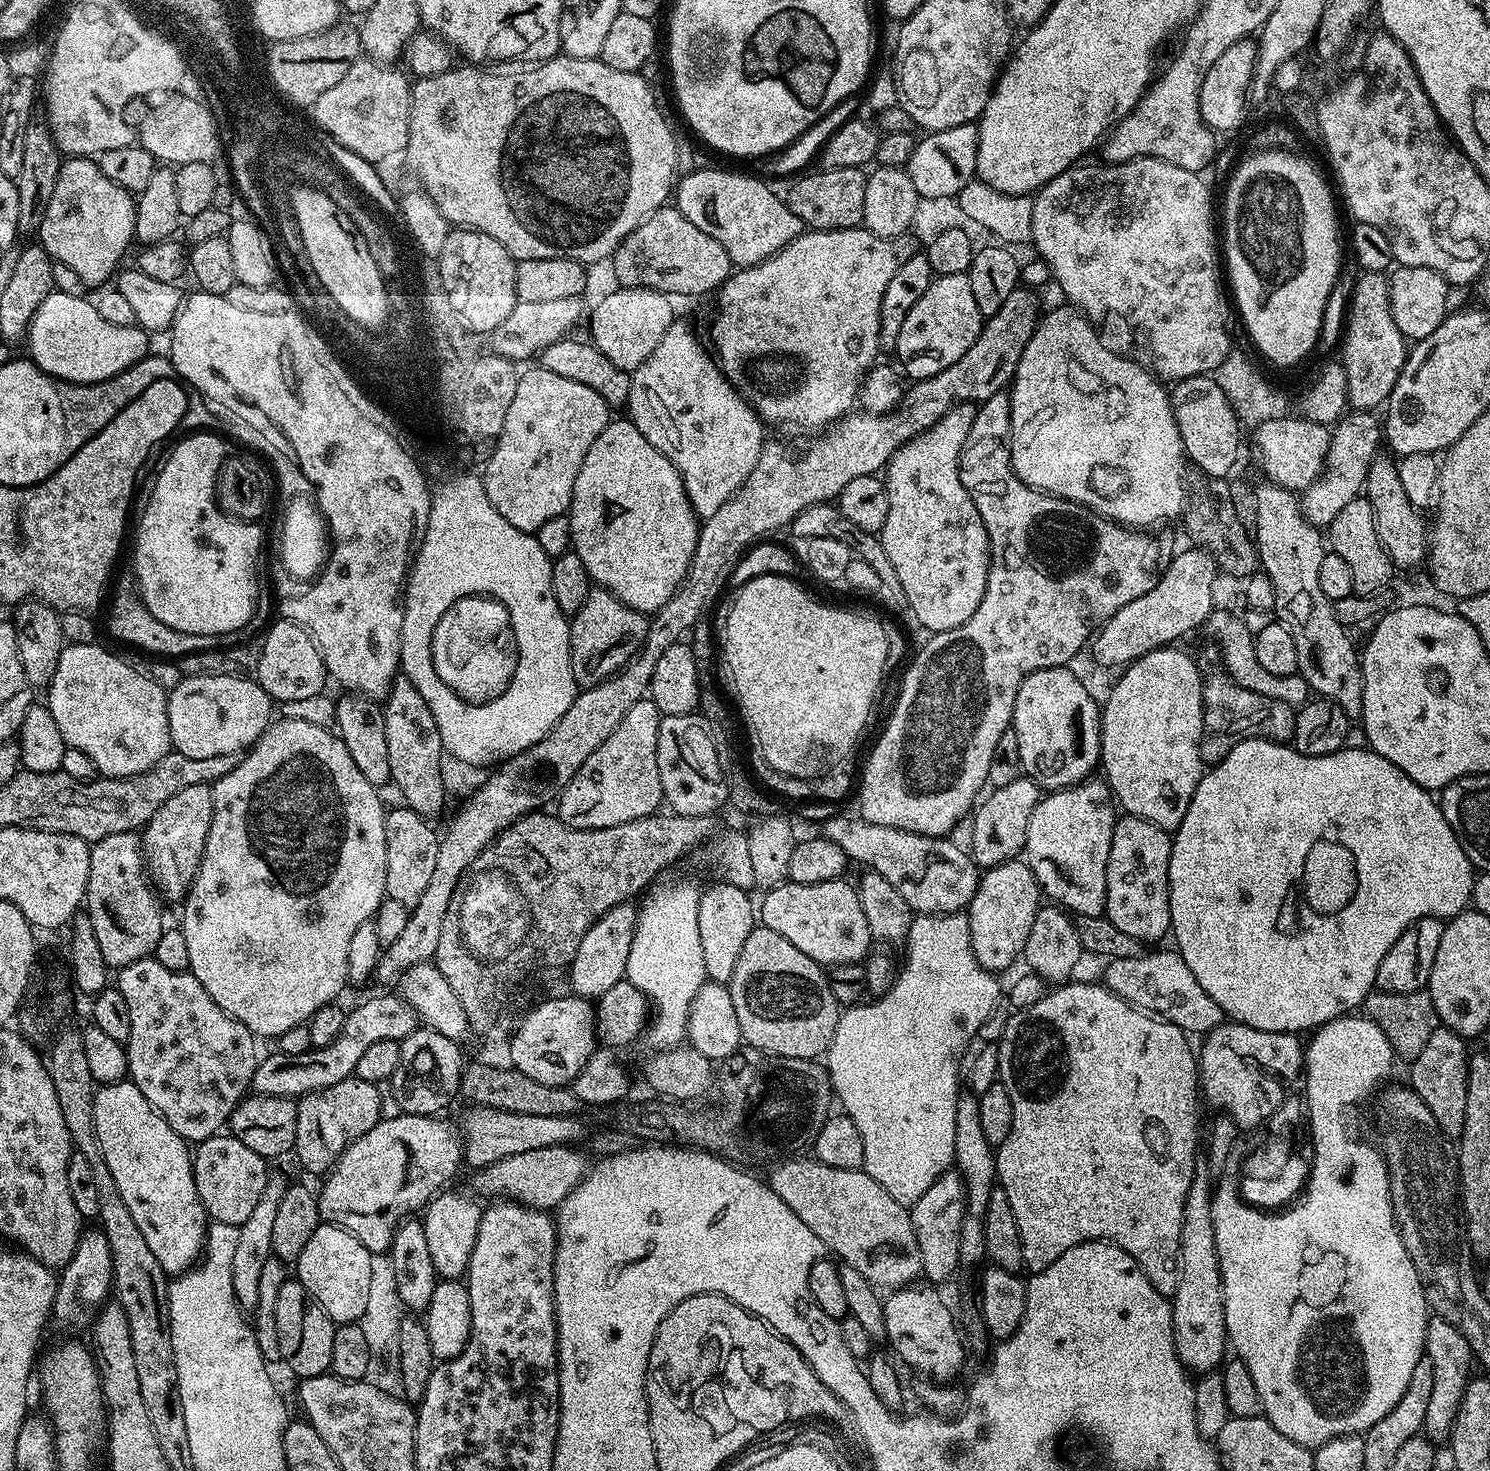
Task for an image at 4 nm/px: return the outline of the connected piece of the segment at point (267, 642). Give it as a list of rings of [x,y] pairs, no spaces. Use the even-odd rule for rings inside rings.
[[[283,618],[277,620],[272,629],[269,627],[263,633],[264,645],[260,648],[260,661],[256,664],[255,679],[273,701],[312,700],[323,690],[324,680],[329,679],[329,674],[316,649],[316,643],[308,635],[306,628],[300,628],[292,621]]]

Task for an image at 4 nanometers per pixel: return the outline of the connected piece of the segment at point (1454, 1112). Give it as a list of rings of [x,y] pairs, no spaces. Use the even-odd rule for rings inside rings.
[[[1438,1027],[1427,1040],[1422,1054],[1418,1054],[1418,1058],[1410,1064],[1410,1087],[1416,1091],[1418,1098],[1422,1098],[1422,1102],[1426,1102],[1426,1106],[1430,1106],[1434,1122],[1438,1122],[1438,1126],[1449,1138],[1459,1138],[1466,1122],[1466,1078],[1470,1049],[1464,1044],[1467,1044],[1465,1037],[1451,1032],[1449,1028]]]

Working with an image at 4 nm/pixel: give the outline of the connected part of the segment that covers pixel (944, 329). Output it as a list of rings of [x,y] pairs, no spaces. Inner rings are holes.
[[[968,275],[936,276],[926,294],[922,294],[922,298],[910,306],[910,314],[906,314],[902,330],[898,330],[894,355],[900,359],[899,367],[903,375],[915,382],[934,378],[942,374],[946,366],[954,366],[954,362],[958,362],[958,358],[962,358],[962,354],[974,346],[978,334],[984,328],[985,319],[978,310],[978,302],[974,302]]]

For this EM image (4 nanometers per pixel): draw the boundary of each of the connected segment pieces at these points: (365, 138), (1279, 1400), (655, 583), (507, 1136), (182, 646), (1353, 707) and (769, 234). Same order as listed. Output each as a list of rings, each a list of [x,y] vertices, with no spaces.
[[[374,59],[356,60],[344,77],[310,108],[319,131],[375,166],[382,165],[383,160],[398,155],[400,151],[403,153],[410,144],[412,84],[409,77],[396,68],[391,63]]]
[[[1363,1014],[1339,1016],[1337,1020],[1332,1020],[1330,1023],[1321,1026],[1321,1028],[1315,1029],[1315,1031],[1311,1033],[1310,1039],[1312,1039],[1312,1041],[1307,1041],[1304,1049],[1304,1066],[1302,1069],[1302,1080],[1305,1080],[1305,1082],[1308,1083],[1304,1088],[1304,1094],[1302,1093],[1302,1100],[1306,1105],[1307,1119],[1312,1119],[1312,1144],[1316,1147],[1312,1152],[1312,1156],[1310,1155],[1310,1175],[1308,1176],[1306,1183],[1306,1195],[1308,1194],[1308,1197],[1306,1197],[1301,1204],[1298,1204],[1299,1202],[1293,1203],[1287,1210],[1280,1210],[1273,1214],[1271,1211],[1252,1207],[1247,1201],[1241,1199],[1240,1185],[1235,1179],[1233,1179],[1233,1181],[1217,1179],[1212,1194],[1212,1221],[1214,1222],[1216,1253],[1220,1259],[1220,1277],[1224,1279],[1224,1317],[1226,1318],[1228,1344],[1230,1345],[1231,1351],[1232,1348],[1236,1351],[1233,1353],[1235,1353],[1238,1359],[1246,1366],[1246,1370],[1250,1370],[1250,1378],[1254,1378],[1254,1387],[1258,1389],[1260,1411],[1263,1417],[1273,1424],[1275,1430],[1278,1430],[1279,1434],[1284,1434],[1286,1438],[1290,1438],[1291,1442],[1300,1443],[1302,1447],[1315,1450],[1328,1440],[1333,1440],[1339,1436],[1354,1436],[1367,1432],[1368,1429],[1374,1427],[1379,1420],[1386,1418],[1386,1414],[1390,1414],[1390,1410],[1394,1410],[1394,1406],[1398,1406],[1398,1398],[1402,1398],[1402,1394],[1406,1394],[1406,1386],[1410,1386],[1410,1378],[1414,1375],[1414,1366],[1418,1366],[1418,1362],[1424,1357],[1424,1343],[1426,1342],[1426,1330],[1428,1329],[1428,1321],[1430,1319],[1430,1309],[1428,1307],[1428,1299],[1424,1297],[1424,1287],[1418,1278],[1418,1270],[1414,1270],[1414,1262],[1410,1258],[1410,1254],[1402,1242],[1400,1229],[1397,1228],[1396,1219],[1392,1213],[1392,1199],[1388,1193],[1390,1190],[1390,1182],[1388,1181],[1388,1167],[1384,1161],[1384,1153],[1375,1143],[1372,1143],[1373,1145],[1363,1144],[1363,1142],[1360,1141],[1360,1132],[1356,1129],[1356,1107],[1359,1106],[1360,1100],[1370,1099],[1372,1091],[1374,1091],[1376,1087],[1379,1089],[1381,1085],[1385,1083],[1383,1080],[1392,1072],[1394,1053],[1390,1046],[1390,1042],[1386,1038],[1386,1034],[1382,1034],[1382,1030],[1378,1030],[1376,1023]]]
[[[613,419],[602,434],[594,438],[594,446],[586,450],[582,470],[578,470],[578,478],[574,478],[572,505],[566,513],[572,531],[571,551],[582,558],[582,566],[586,566],[593,585],[605,588],[634,610],[654,614],[670,602],[686,578],[700,537],[700,524],[682,478],[670,458],[650,446],[642,430],[638,430],[631,419],[623,419]]]
[[[472,1106],[464,1116],[462,1128],[462,1160],[472,1170],[483,1170],[512,1154],[526,1154],[526,1150],[542,1150],[546,1146],[576,1146],[584,1136],[583,1119],[580,1116],[542,1118],[542,1114],[514,1114],[497,1108]]]
[[[128,574],[120,581],[118,580],[115,581],[117,584],[116,593],[112,596],[112,609],[108,612],[108,632],[114,639],[121,640],[122,643],[129,644],[132,648],[141,648],[144,654],[152,658],[181,658],[180,656],[188,656],[191,652],[216,652],[219,648],[236,648],[239,644],[254,639],[256,635],[257,639],[265,627],[263,615],[257,614],[253,616],[249,624],[230,634],[221,636],[186,634],[182,630],[174,630],[174,626],[166,626],[162,622],[158,622],[158,618],[154,618],[154,614],[150,614],[150,610],[144,605],[143,598],[140,597],[135,575]]]
[[[1271,482],[1255,485],[1257,500],[1257,522],[1254,529],[1254,543],[1259,552],[1259,563],[1264,575],[1270,578],[1274,586],[1274,612],[1279,623],[1285,624],[1298,646],[1298,675],[1303,678],[1309,689],[1317,697],[1327,698],[1337,704],[1349,718],[1359,717],[1360,699],[1362,698],[1362,670],[1358,648],[1352,645],[1348,637],[1349,629],[1340,623],[1334,611],[1333,601],[1322,594],[1318,586],[1318,566],[1326,551],[1326,540],[1321,529],[1305,519],[1302,504],[1297,493]]]
[[[700,168],[689,176],[681,175],[674,188],[674,206],[687,220],[694,222],[702,234],[710,234],[718,242],[722,242],[722,250],[731,258],[733,265],[740,268],[753,268],[769,258],[775,252],[781,252],[793,238],[799,236],[802,225],[798,214],[788,208],[783,199],[780,200],[756,176],[747,176],[744,172],[723,172],[720,168]]]

